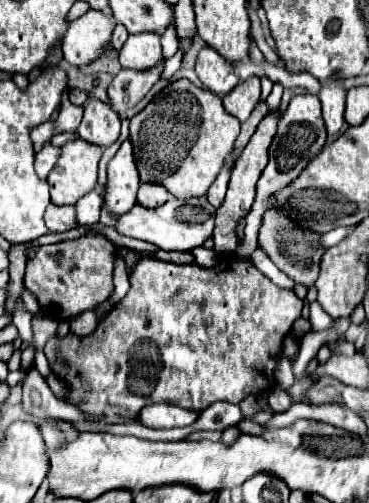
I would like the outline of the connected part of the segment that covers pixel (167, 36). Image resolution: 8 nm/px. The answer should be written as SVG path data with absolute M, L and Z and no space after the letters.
M169 26L169 30L165 30L163 38L161 38L161 46L163 46L163 56L171 58L177 48L179 48L179 38L177 38L177 28Z

